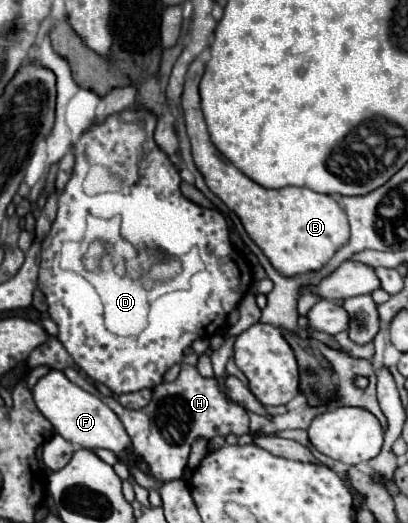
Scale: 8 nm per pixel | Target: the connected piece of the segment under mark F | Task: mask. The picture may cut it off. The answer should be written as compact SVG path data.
M49 371L45 377L41 377L33 387L33 399L37 409L53 425L55 433L59 433L69 443L85 449L103 447L103 449L111 449L117 455L121 455L129 447L129 437L117 415L99 397L71 383L63 371Z

